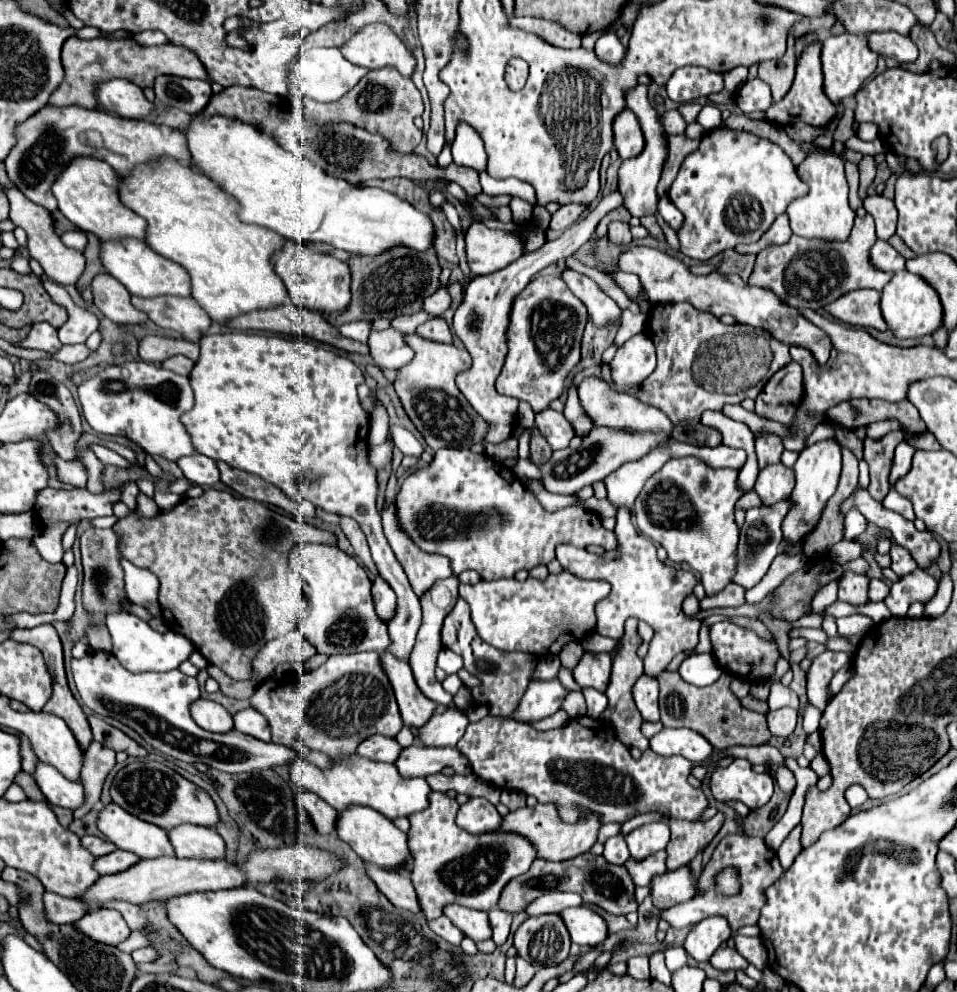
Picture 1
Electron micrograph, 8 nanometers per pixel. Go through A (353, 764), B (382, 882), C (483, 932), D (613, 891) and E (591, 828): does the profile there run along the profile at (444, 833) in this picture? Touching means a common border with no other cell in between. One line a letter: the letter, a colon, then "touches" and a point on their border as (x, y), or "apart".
A: touches (425, 807)
B: touches (416, 893)
C: touches (463, 905)
D: touches (511, 879)
E: touches (521, 836)

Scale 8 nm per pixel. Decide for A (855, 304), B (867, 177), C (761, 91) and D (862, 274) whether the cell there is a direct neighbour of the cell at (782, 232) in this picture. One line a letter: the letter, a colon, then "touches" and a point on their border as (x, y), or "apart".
A: apart
B: apart
C: apart
D: touches (774, 244)

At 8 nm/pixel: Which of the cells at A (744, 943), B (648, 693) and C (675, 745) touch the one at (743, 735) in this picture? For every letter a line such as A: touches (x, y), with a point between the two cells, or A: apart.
A: apart
B: touches (658, 698)
C: touches (694, 731)

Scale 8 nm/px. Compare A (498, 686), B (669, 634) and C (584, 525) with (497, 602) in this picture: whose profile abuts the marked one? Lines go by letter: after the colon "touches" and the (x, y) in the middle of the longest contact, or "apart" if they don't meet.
A: touches (489, 643)
B: touches (592, 579)
C: touches (497, 579)

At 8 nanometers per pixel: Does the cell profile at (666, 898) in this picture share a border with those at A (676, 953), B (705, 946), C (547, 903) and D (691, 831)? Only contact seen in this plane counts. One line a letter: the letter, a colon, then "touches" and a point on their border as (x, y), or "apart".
A: apart
B: apart
C: apart
D: touches (677, 869)

